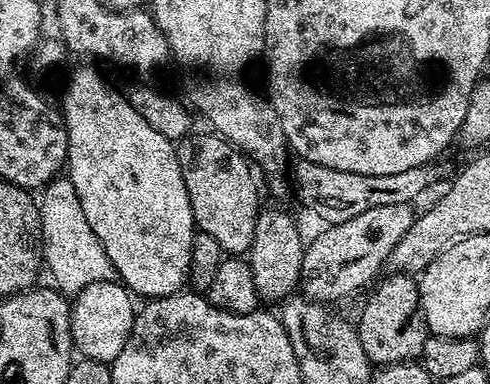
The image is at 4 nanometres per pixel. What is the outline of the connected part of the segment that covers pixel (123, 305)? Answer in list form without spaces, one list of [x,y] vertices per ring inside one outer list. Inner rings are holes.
[[[102,280],[85,286],[71,304],[71,340],[88,360],[110,362],[121,354],[133,330],[137,304],[132,293],[122,283]],[[132,300],[132,301],[131,301]]]

